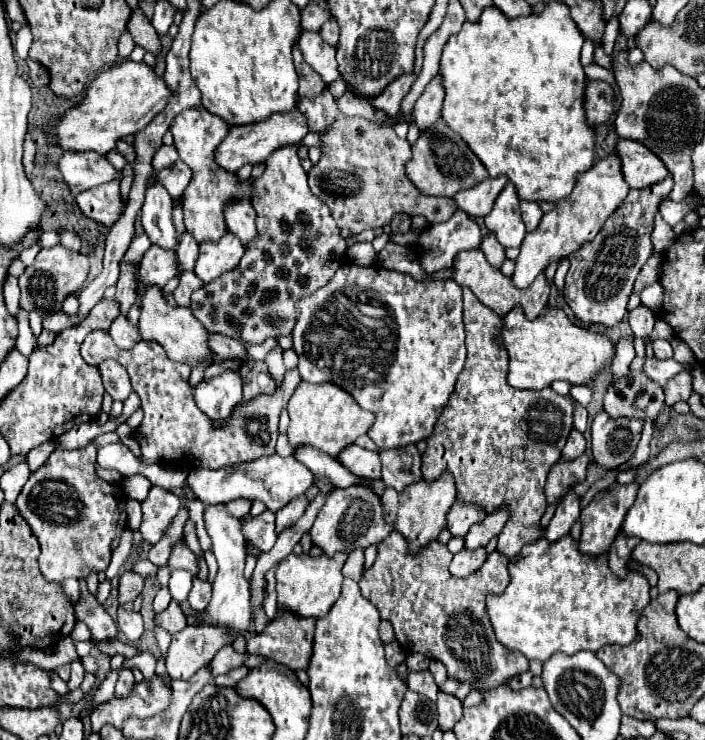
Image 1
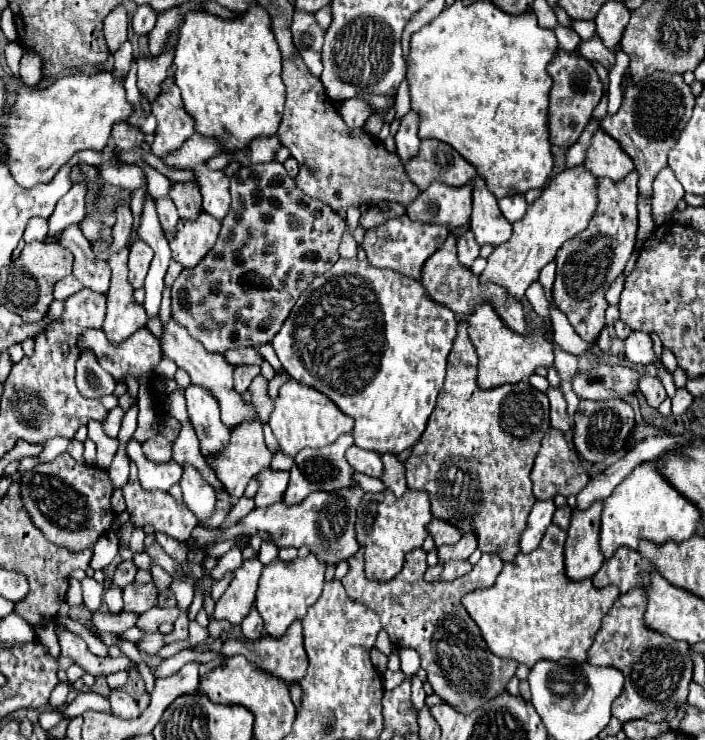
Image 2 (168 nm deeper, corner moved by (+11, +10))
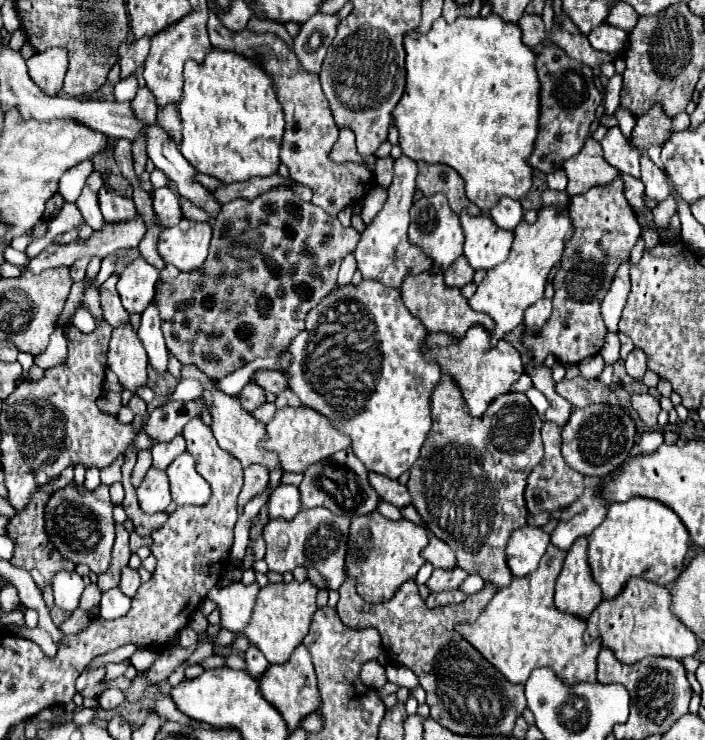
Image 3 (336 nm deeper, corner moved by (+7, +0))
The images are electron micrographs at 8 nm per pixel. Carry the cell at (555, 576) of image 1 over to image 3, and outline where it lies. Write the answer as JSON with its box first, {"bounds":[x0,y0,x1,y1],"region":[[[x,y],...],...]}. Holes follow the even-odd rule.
{"bounds":[458,546,600,684],"region":[[[548,546],[538,570],[528,576],[514,578],[510,586],[498,590],[480,616],[470,624],[458,624],[460,632],[480,654],[494,664],[510,682],[524,684],[534,668],[550,666],[568,684],[596,682],[596,656],[600,650],[600,638],[584,644],[586,618],[572,616],[554,606],[556,578],[564,566],[564,550]]]}

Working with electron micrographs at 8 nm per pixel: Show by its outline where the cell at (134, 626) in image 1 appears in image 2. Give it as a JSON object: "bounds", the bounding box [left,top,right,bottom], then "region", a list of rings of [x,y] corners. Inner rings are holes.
{"bounds":[104,584,122,614],"region":[[[112,584],[106,592],[104,592],[104,602],[108,606],[108,610],[112,614],[120,614],[122,612],[122,588]]]}

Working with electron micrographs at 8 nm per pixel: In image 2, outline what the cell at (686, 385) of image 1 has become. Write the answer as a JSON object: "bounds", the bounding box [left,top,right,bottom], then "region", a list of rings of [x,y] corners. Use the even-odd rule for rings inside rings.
{"bounds":[638,374,666,408],"region":[[[644,374],[638,382],[638,390],[644,394],[648,406],[652,408],[658,408],[664,400],[666,400],[666,390],[662,386],[662,382],[658,378],[652,378],[648,374]]]}

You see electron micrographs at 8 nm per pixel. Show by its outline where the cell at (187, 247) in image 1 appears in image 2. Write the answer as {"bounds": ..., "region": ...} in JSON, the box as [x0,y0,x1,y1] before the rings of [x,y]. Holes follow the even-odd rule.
{"bounds":[154,196,180,232],"region":[[[166,196],[166,198],[156,198],[154,204],[156,204],[156,214],[158,214],[158,220],[160,220],[162,230],[170,232],[172,228],[176,228],[180,216],[178,216],[178,210],[176,210],[172,198],[170,198],[170,196]]]}

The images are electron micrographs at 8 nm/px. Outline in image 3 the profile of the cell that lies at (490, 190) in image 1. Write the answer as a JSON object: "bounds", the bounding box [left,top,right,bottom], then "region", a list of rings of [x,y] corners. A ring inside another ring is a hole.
{"bounds":[410,194,464,270],"region":[[[434,194],[434,196],[424,196],[422,200],[418,200],[416,204],[412,204],[410,208],[410,242],[418,244],[432,260],[434,260],[434,270],[446,270],[464,250],[464,230],[460,230],[460,218],[458,214],[454,214],[448,206],[448,200],[444,198],[444,194]]]}

